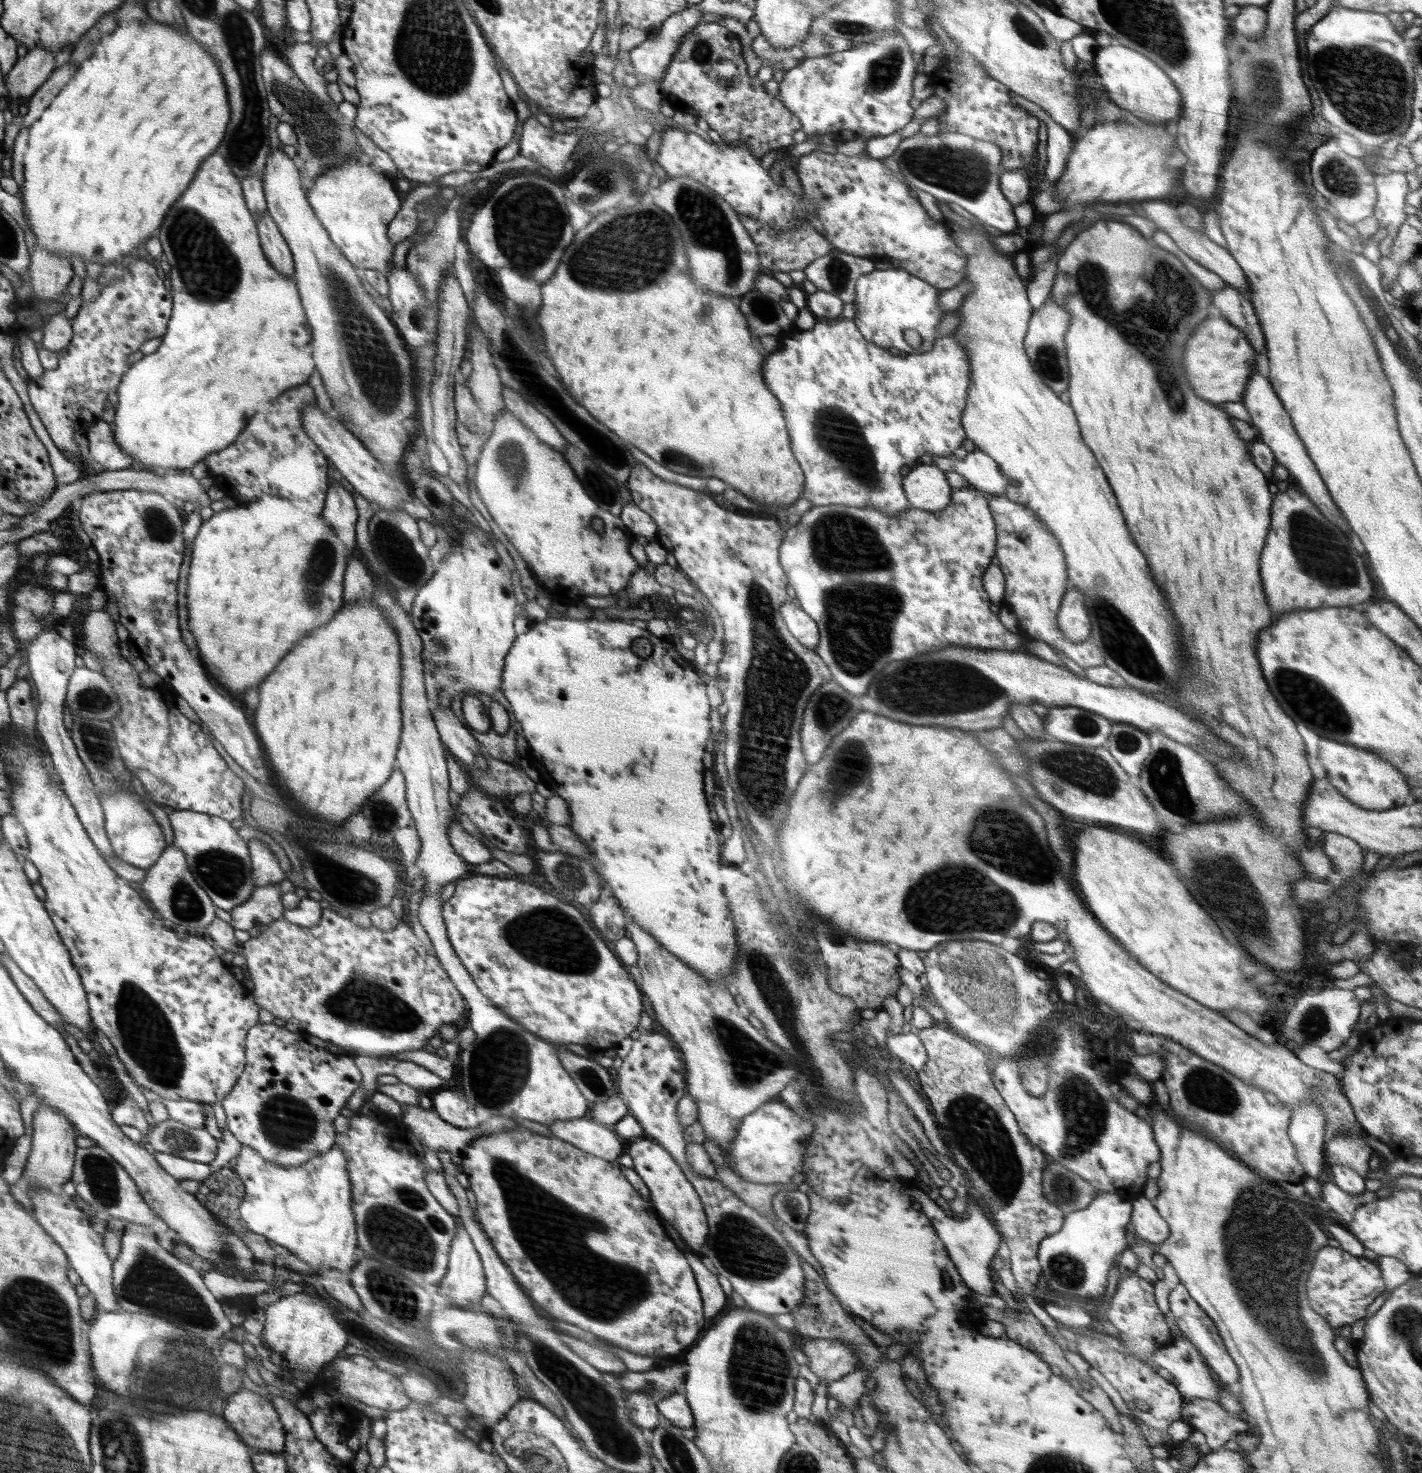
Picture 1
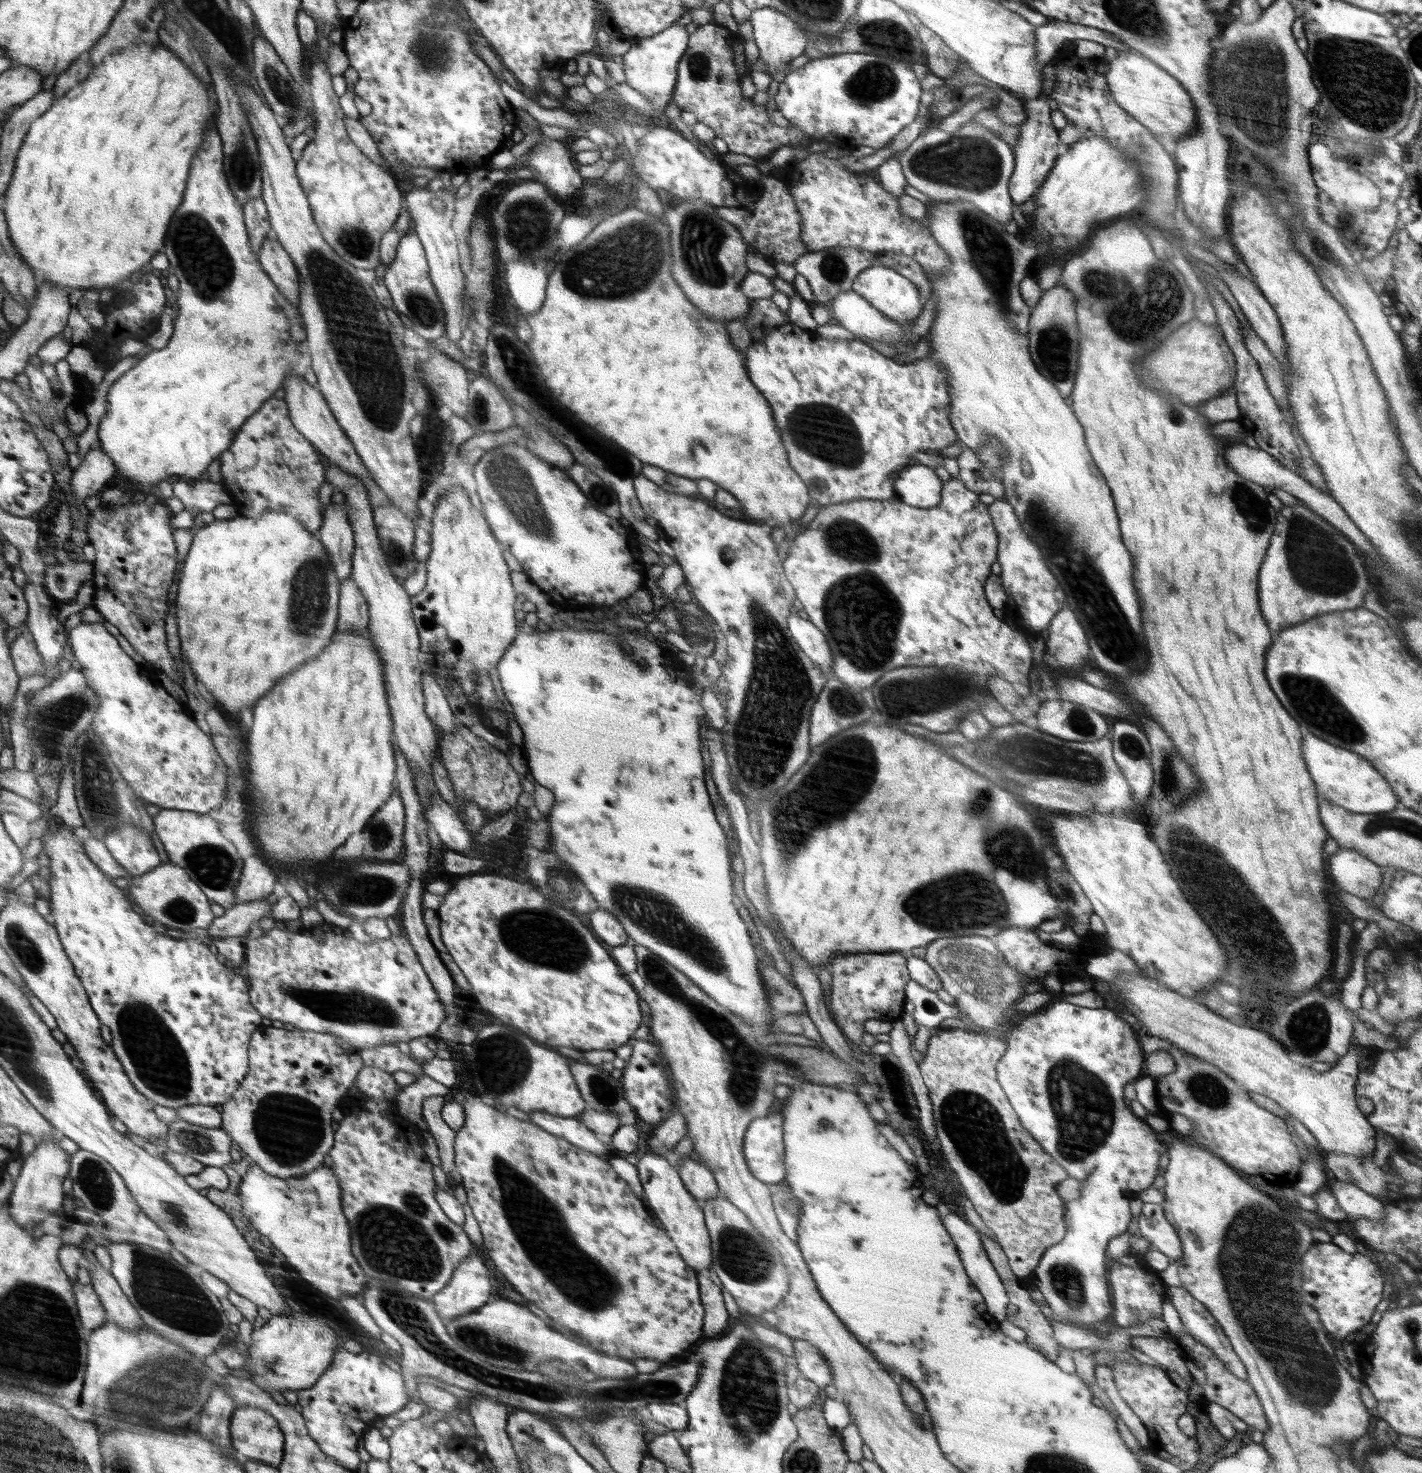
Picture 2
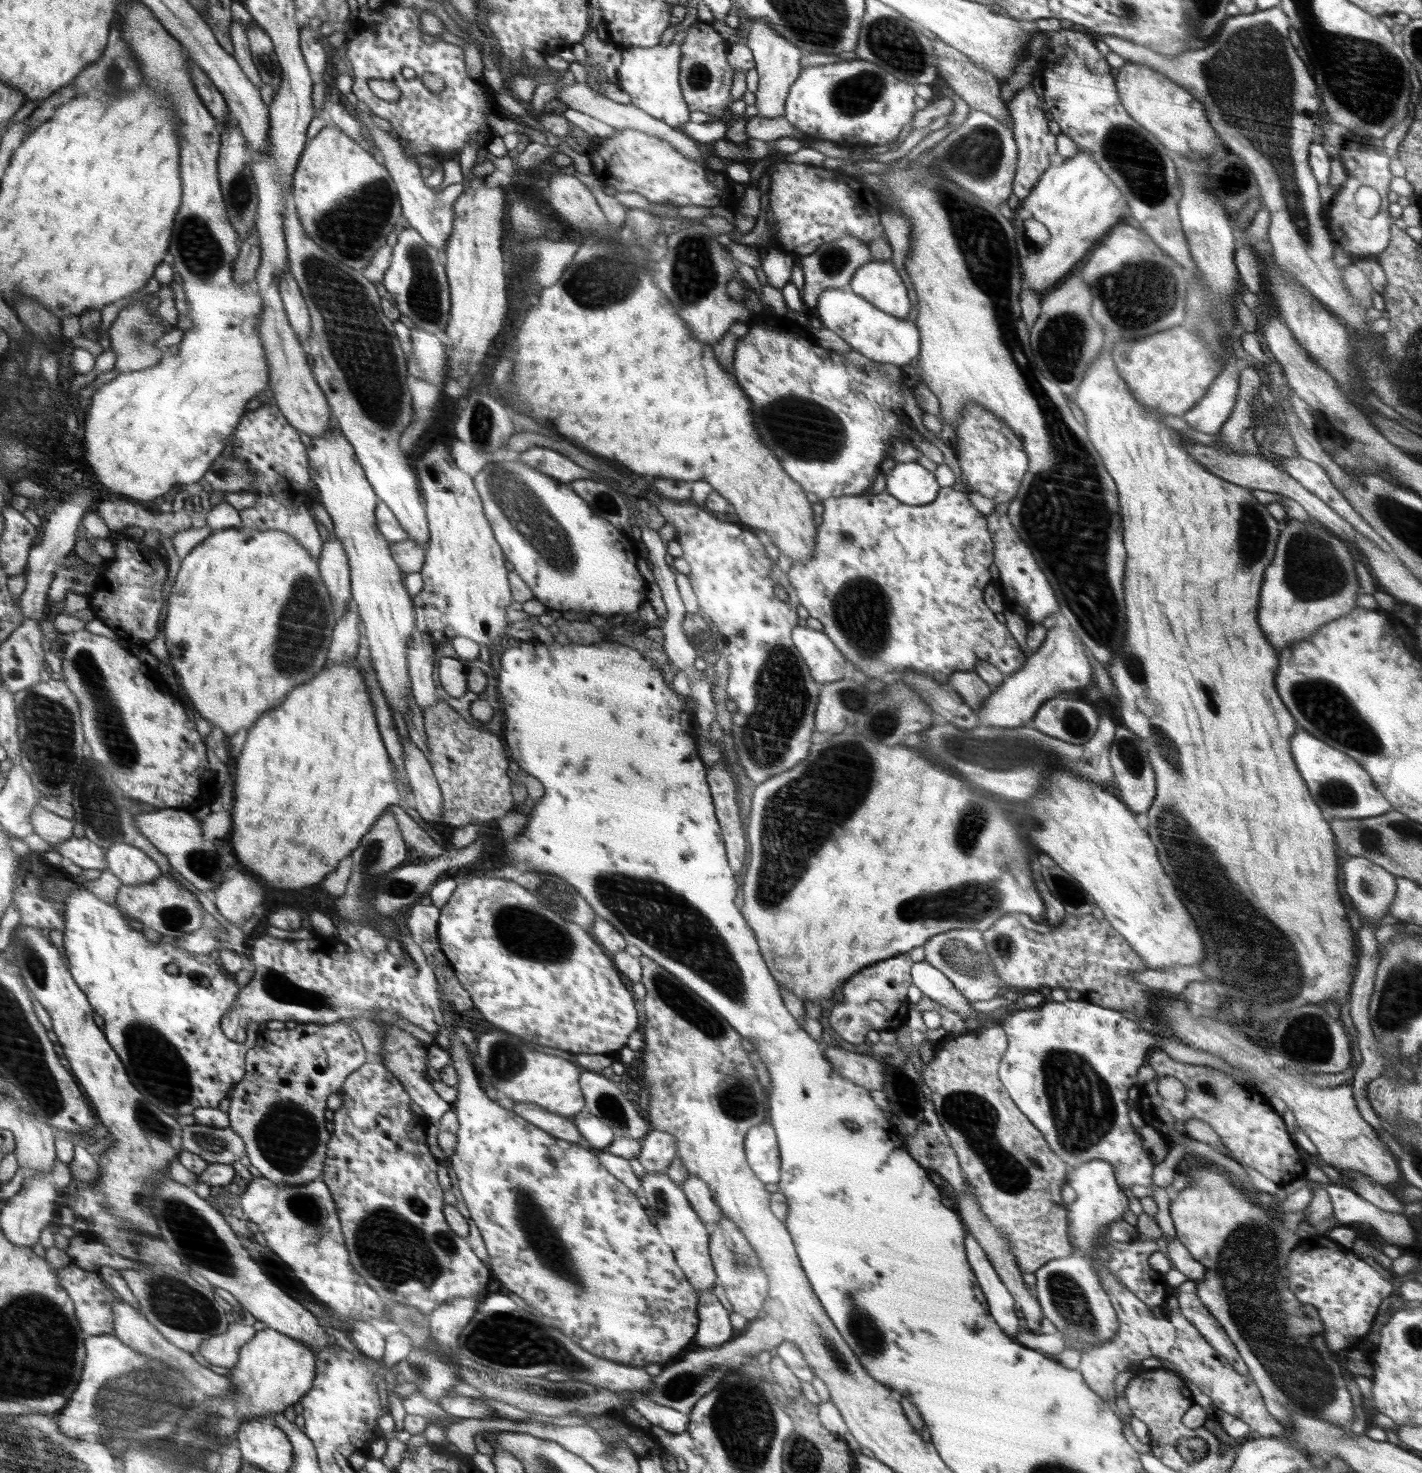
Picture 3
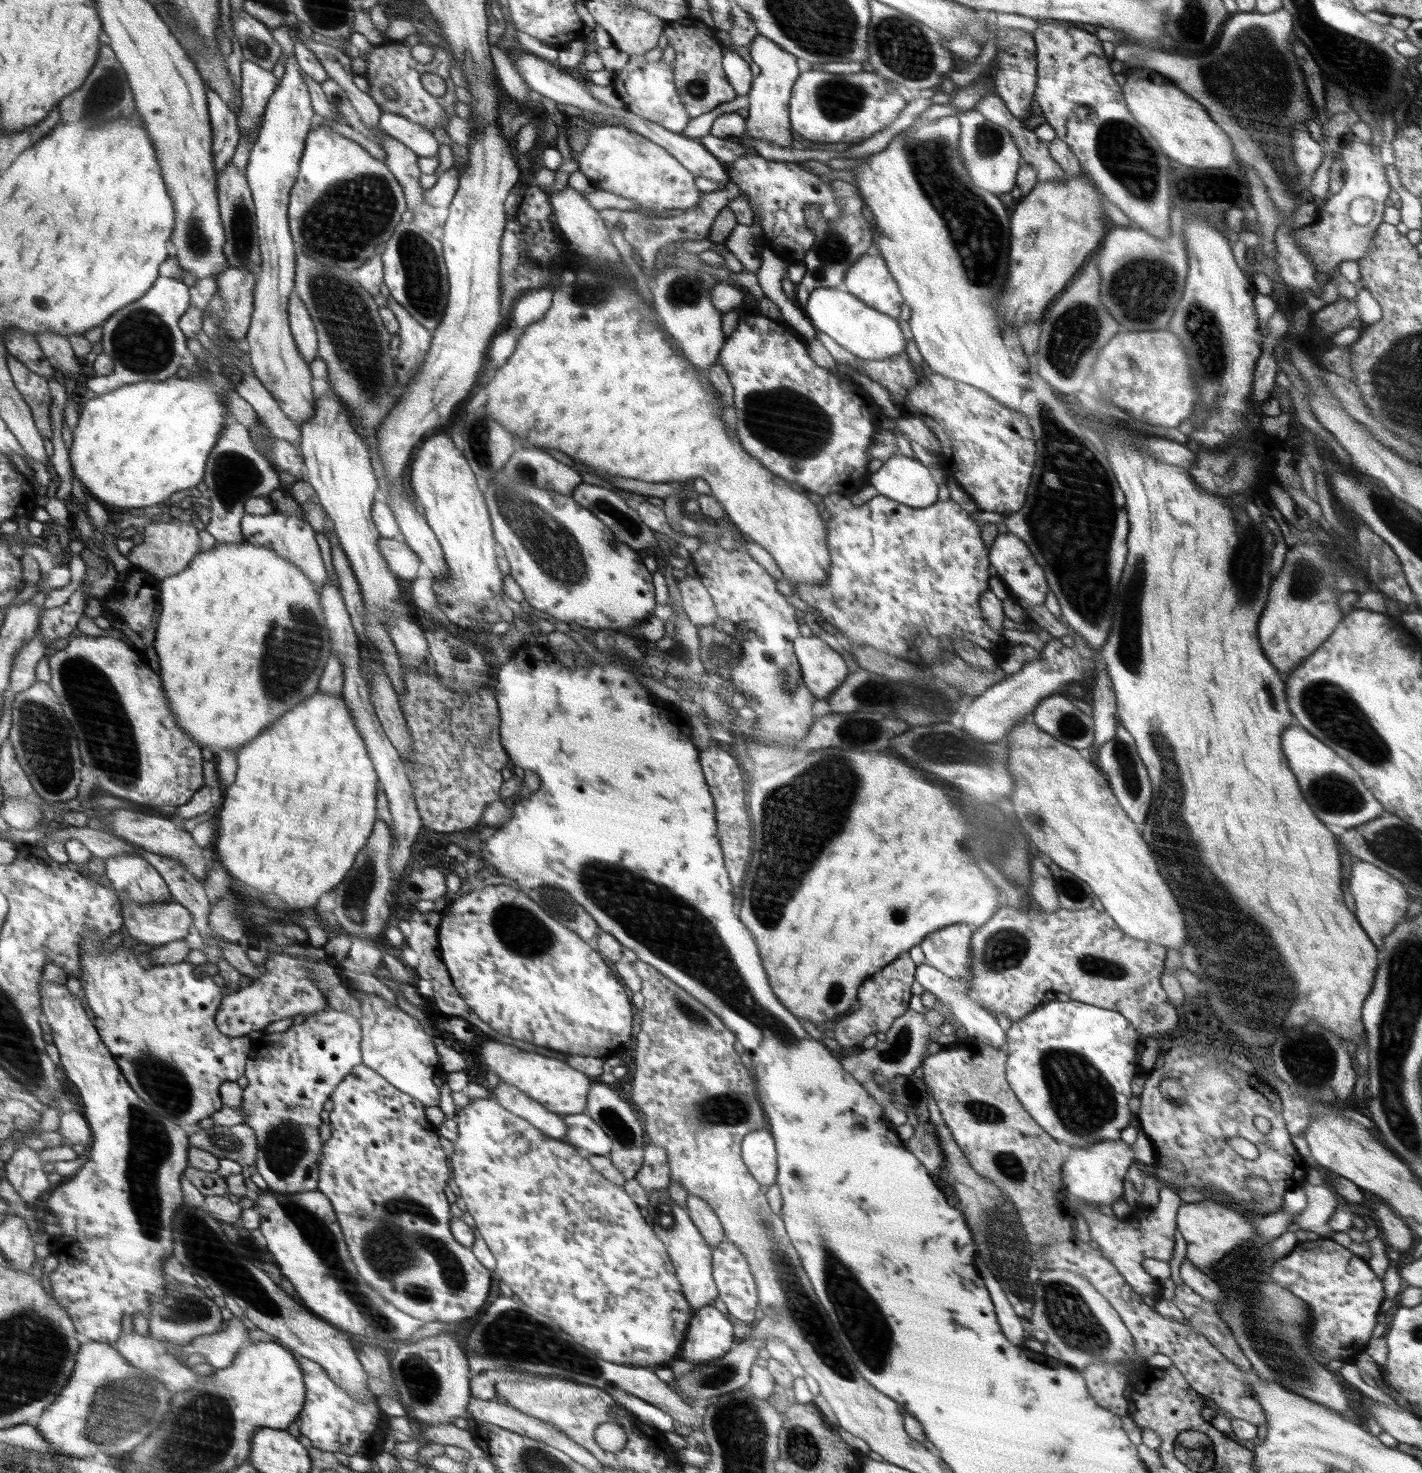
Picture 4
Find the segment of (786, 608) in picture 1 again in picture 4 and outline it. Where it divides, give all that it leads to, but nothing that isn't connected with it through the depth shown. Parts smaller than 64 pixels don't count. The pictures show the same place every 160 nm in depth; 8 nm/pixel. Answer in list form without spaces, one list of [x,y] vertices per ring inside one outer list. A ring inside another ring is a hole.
[[[799,634],[793,640],[793,651],[802,670],[802,677],[808,690],[818,700],[827,701],[829,696],[838,688],[849,676],[848,666],[844,657],[834,651],[827,643],[816,635],[804,637]]]

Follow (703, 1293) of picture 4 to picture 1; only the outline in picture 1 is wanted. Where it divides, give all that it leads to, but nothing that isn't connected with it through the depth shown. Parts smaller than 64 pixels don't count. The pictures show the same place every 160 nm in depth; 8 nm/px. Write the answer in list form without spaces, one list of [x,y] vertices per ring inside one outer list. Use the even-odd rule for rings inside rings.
[[[651,1138],[640,1139],[631,1144],[628,1155],[632,1157],[633,1169],[649,1188],[649,1201],[660,1216],[669,1225],[675,1235],[687,1248],[698,1253],[705,1243],[709,1226],[704,1214],[699,1194],[685,1177],[684,1170],[678,1165],[672,1154]]]

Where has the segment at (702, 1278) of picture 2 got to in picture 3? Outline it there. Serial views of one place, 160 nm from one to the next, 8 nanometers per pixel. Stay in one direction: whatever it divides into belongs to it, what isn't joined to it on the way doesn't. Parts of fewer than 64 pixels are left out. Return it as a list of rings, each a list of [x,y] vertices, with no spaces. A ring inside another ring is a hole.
[[[700,1291],[697,1315],[699,1323],[693,1348],[712,1348],[723,1345],[737,1334],[730,1324],[728,1310],[710,1291]],[[698,1344],[698,1346],[696,1346]]]

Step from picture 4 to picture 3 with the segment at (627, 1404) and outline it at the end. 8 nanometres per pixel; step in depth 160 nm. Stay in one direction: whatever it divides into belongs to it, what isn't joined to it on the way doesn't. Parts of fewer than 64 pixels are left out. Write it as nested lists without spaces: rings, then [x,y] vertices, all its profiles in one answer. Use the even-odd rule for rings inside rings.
[[[645,1397],[632,1399],[631,1405],[634,1406],[640,1416],[644,1416],[652,1425],[660,1426],[668,1432],[682,1434],[689,1423],[689,1415],[679,1410],[652,1402]]]

